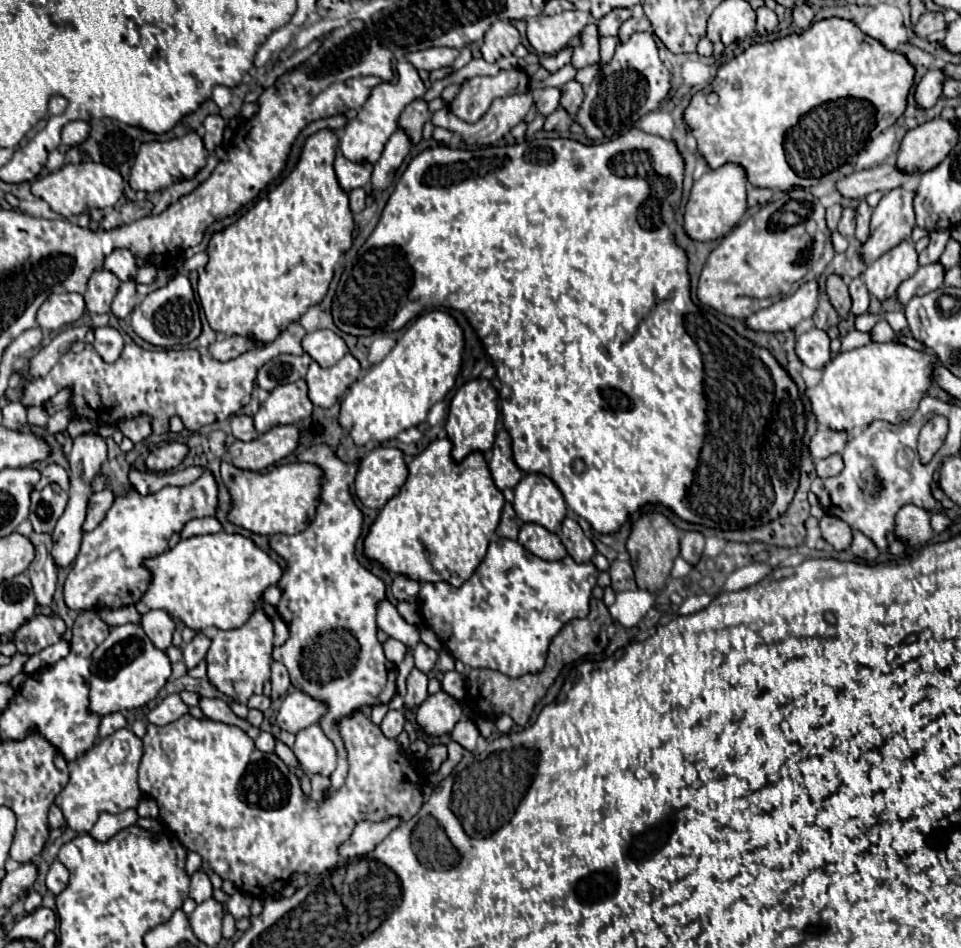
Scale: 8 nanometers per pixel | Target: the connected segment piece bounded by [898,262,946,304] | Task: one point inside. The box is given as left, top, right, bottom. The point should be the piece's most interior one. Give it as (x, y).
(928, 278)

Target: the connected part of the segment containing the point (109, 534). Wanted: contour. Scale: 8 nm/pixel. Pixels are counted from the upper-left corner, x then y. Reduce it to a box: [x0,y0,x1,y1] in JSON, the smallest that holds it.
[64,470,218,612]

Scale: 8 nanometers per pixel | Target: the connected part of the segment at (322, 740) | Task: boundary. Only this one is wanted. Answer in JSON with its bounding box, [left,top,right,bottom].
[292,724,336,776]

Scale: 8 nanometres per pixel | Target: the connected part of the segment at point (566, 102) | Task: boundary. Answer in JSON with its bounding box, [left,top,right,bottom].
[560,80,584,114]

